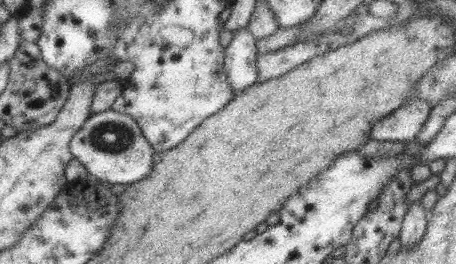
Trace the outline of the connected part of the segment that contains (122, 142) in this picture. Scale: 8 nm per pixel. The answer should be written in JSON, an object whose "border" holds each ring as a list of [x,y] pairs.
{"border":[[[114,110],[92,113],[82,124],[68,144],[73,158],[86,169],[87,175],[110,185],[130,185],[139,182],[152,171],[153,147],[150,147],[138,123],[126,114]]]}

